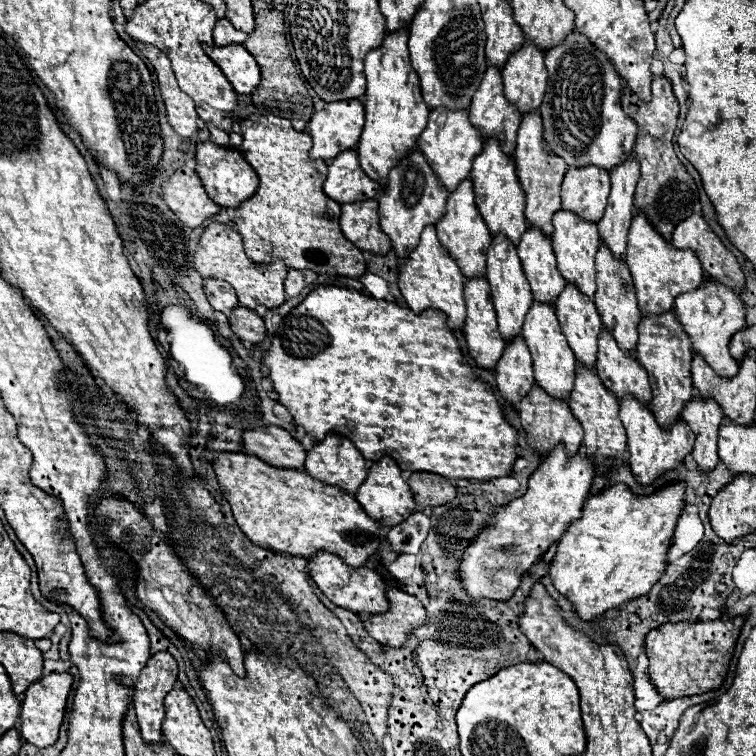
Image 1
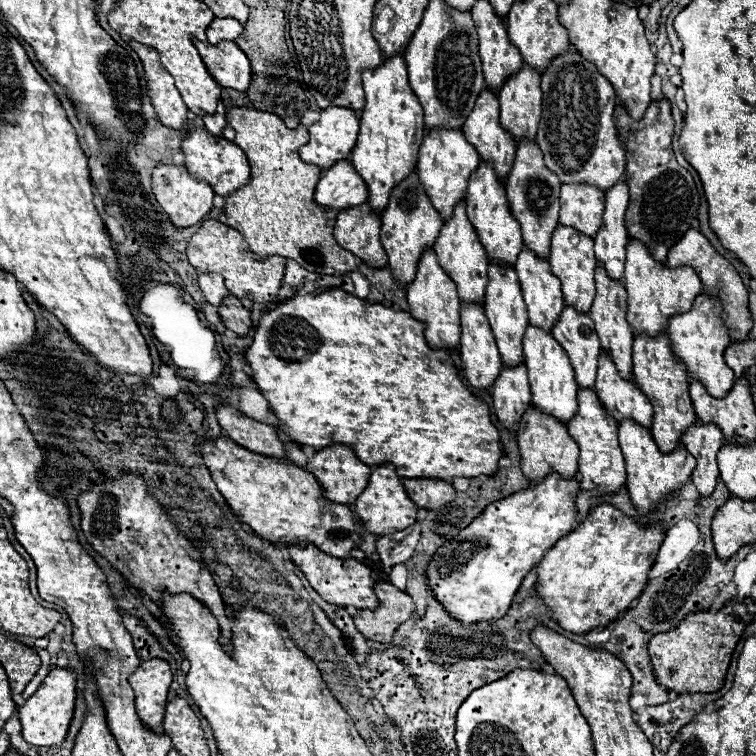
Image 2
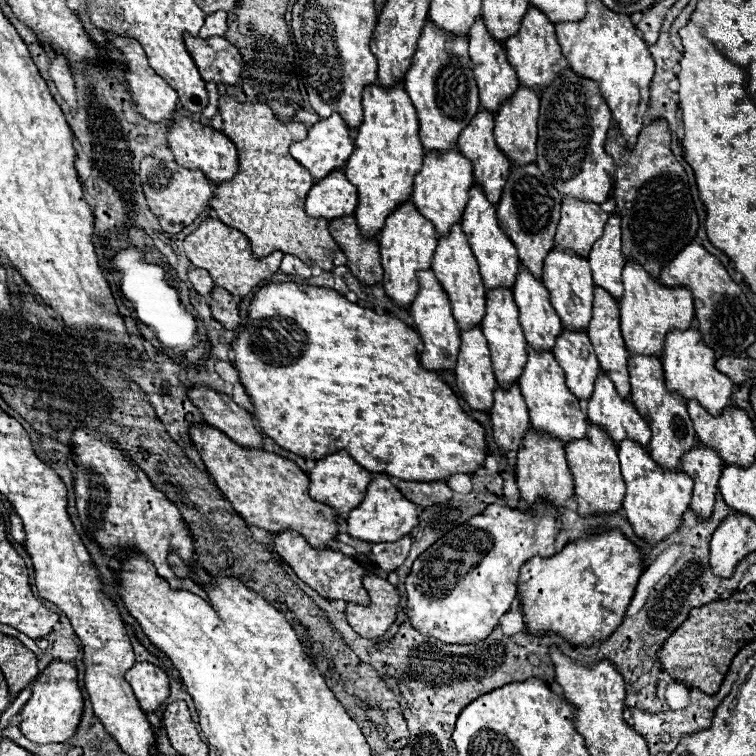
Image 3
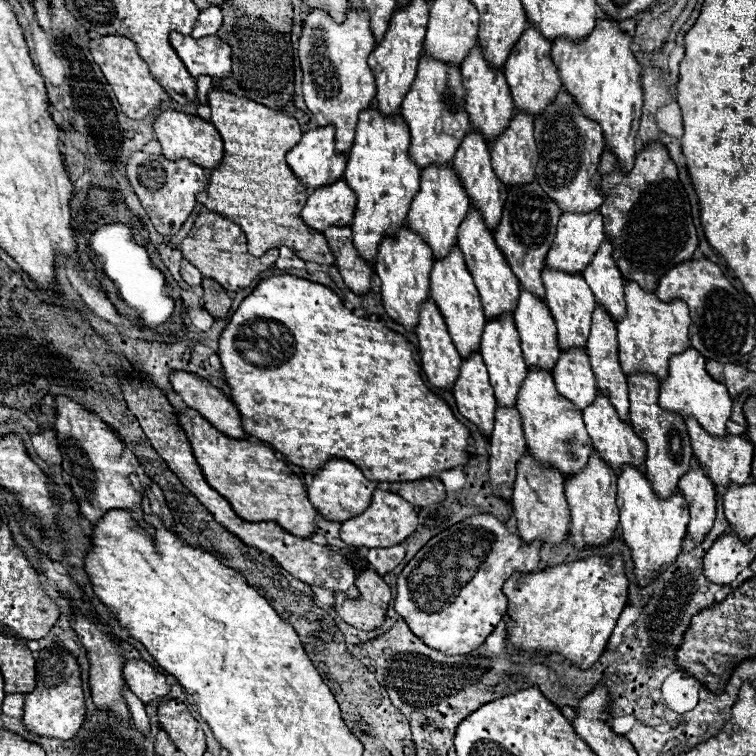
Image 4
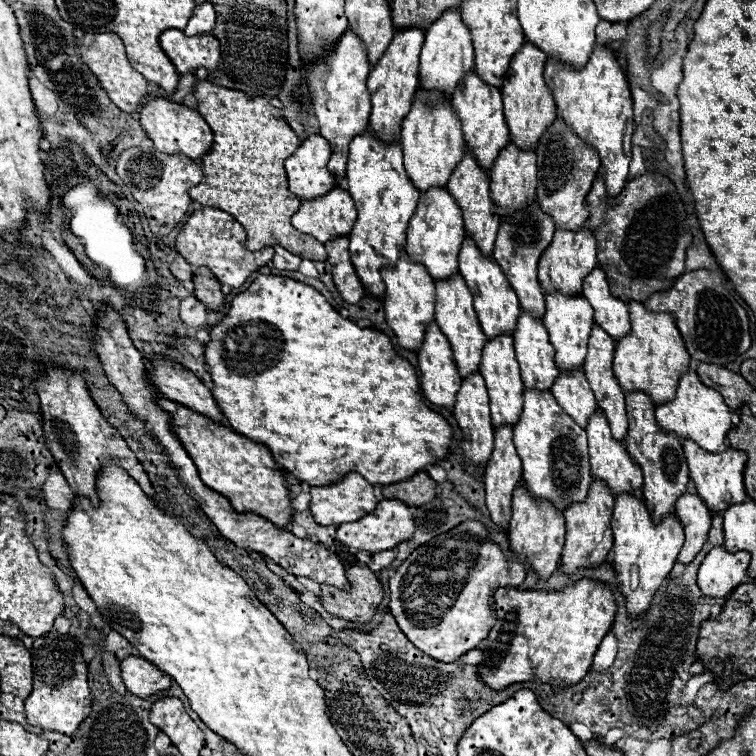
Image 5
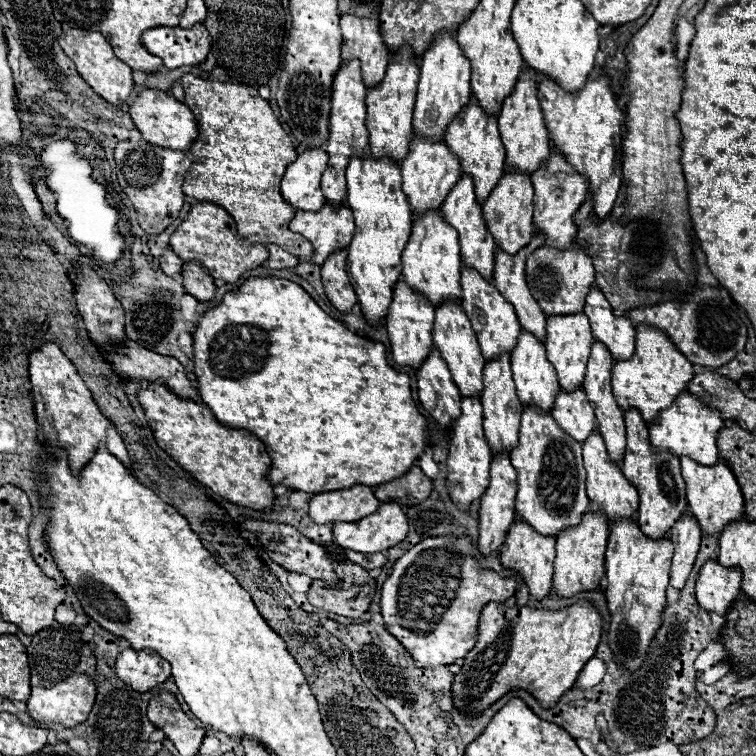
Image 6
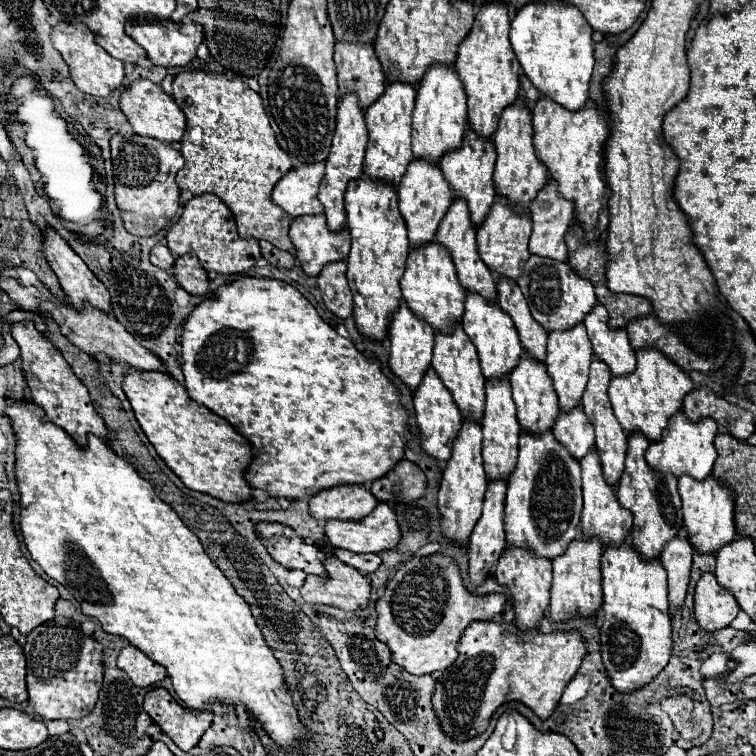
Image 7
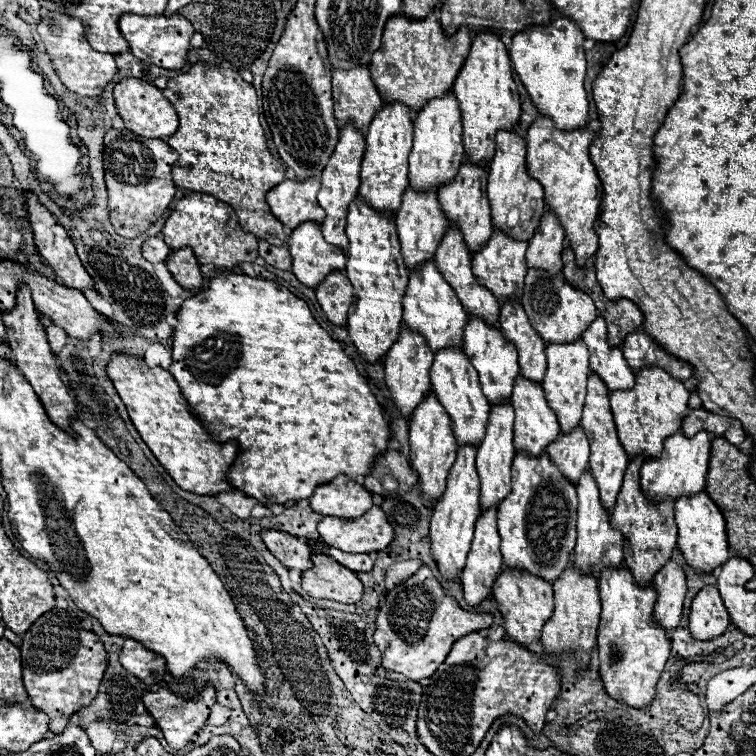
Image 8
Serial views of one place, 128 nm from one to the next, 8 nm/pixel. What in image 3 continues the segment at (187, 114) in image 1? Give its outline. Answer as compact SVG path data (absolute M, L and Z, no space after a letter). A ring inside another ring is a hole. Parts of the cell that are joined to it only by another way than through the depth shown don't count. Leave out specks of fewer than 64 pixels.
M118 36L118 38L112 38L108 40L110 46L118 48L124 56L124 64L126 64L126 82L128 82L128 88L130 88L130 96L132 96L132 102L136 104L136 112L150 120L150 122L166 122L174 116L174 110L178 106L178 96L176 96L176 90L172 90L150 66L148 66L148 58L142 50L142 46L134 40L134 38L124 38L124 36Z

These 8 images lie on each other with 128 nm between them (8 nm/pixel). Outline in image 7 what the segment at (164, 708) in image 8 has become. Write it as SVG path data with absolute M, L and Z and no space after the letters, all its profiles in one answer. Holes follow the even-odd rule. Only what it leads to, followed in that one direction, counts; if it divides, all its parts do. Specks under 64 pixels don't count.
M156 688L148 692L144 698L144 710L162 728L162 732L170 736L170 740L184 752L198 744L198 740L212 722L212 710L202 710L198 714L188 712L168 694L166 688Z

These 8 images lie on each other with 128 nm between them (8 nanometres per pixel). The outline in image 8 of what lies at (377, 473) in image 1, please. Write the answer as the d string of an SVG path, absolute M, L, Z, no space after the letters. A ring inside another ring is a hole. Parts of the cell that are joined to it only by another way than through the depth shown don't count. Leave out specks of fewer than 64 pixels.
M372 506L364 516L350 520L326 516L318 522L318 532L328 546L350 554L384 550L394 538L394 530L378 506Z

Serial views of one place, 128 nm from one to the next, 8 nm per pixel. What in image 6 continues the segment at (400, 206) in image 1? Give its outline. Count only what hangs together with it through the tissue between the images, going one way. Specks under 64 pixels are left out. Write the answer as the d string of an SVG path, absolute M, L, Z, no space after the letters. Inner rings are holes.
M398 280L396 288L394 288L394 298L392 298L392 304L390 304L390 310L386 316L392 360L398 366L410 366L410 368L418 370L432 350L432 326L434 326L432 304L428 304L424 300L424 296L420 296L412 288L408 288L404 284L404 280Z

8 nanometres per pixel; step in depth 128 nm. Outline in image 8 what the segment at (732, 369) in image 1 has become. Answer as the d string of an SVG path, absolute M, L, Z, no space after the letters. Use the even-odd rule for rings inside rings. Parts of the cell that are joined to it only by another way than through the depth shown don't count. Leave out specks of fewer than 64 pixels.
M698 432L694 438L684 438L684 434L674 434L664 442L664 452L660 460L648 460L644 462L640 474L640 486L648 500L660 502L660 500L678 500L680 496L694 496L704 490L706 486L706 470L708 470L708 458L710 458L710 442L712 436L708 432Z

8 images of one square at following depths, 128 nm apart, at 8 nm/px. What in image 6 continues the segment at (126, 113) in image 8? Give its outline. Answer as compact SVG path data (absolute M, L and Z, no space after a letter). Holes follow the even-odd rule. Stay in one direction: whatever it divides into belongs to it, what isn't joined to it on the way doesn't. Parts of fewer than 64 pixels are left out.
M156 88L142 90L136 96L136 100L130 104L128 112L130 112L136 128L142 132L142 138L148 140L150 144L186 152L188 146L196 140L196 122L194 122L192 112L182 102L178 102L176 98L166 94L164 90L156 90Z

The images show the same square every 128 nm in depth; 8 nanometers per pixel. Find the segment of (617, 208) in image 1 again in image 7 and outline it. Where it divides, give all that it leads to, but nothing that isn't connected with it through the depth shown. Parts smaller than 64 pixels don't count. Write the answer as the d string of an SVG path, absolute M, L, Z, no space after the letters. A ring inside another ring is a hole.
M596 304L592 312L584 318L584 326L588 332L588 338L594 348L594 356L602 360L612 376L626 376L632 374L636 368L636 356L630 348L626 330L610 330L608 328L608 312L604 306Z

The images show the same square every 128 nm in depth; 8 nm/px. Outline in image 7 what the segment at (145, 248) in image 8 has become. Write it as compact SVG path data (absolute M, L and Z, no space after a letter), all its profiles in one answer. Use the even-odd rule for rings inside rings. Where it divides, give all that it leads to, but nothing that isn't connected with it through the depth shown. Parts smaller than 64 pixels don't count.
M156 244L152 250L150 250L150 262L166 272L172 272L172 266L174 266L174 254L168 250L168 246L164 244Z

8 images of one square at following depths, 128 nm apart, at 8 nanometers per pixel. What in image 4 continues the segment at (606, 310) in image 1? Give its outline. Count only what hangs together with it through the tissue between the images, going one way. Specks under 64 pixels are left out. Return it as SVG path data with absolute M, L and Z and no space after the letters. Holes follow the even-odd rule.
M596 306L594 314L592 314L592 330L590 330L590 336L586 342L586 352L588 352L596 382L598 382L598 390L602 390L602 394L612 402L612 406L616 408L616 414L620 414L618 418L622 422L626 422L628 420L628 386L626 386L626 376L618 362L616 324L612 322L612 318L608 318L608 312L602 306Z

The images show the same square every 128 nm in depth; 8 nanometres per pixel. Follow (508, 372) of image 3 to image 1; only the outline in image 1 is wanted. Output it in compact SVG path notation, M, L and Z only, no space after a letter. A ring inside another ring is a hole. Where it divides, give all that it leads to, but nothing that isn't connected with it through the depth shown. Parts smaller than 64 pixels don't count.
M494 236L492 246L488 248L486 270L488 270L486 280L492 290L492 302L494 302L496 320L498 320L498 332L508 342L510 338L516 338L522 330L524 318L526 318L530 304L532 304L532 292L530 292L530 284L522 272L522 264L516 254L516 248L514 248L514 244L508 242L506 236Z

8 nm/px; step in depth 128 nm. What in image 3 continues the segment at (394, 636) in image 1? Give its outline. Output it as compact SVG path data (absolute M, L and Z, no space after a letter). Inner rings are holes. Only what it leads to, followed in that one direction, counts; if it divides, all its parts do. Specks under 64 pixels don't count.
M364 576L364 588L368 590L370 604L368 606L356 606L346 604L346 618L348 624L364 638L378 638L382 636L390 624L396 620L400 596L398 590L380 576Z

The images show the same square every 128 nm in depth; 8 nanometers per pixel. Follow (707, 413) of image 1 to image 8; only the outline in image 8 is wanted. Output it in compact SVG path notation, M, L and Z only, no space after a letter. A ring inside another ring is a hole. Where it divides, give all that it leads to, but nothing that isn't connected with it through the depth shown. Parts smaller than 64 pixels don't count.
M670 560L654 576L654 588L658 592L658 598L654 604L654 620L670 636L670 630L674 630L680 624L682 604L686 596L686 578L682 572L682 564L676 560Z

